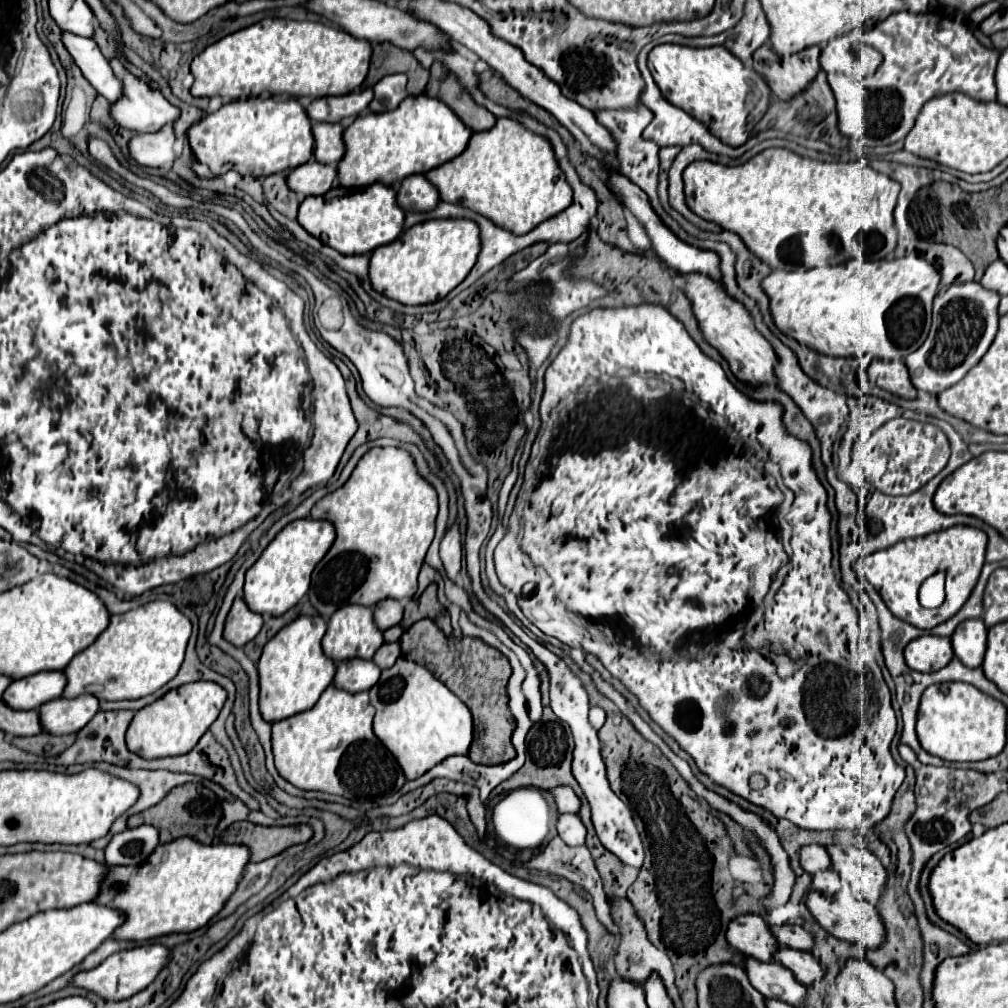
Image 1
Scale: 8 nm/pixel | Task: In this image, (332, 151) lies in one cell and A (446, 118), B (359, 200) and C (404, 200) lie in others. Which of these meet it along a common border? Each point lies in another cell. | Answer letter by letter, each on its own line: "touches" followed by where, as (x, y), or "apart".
A: touches (345, 147)
B: apart
C: apart

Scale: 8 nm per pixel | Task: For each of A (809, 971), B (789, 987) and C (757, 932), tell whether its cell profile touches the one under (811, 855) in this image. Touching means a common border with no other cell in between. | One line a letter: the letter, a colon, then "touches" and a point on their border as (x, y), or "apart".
A: apart
B: apart
C: apart

